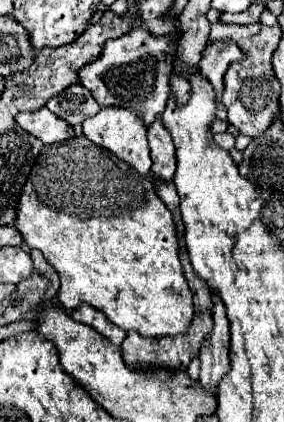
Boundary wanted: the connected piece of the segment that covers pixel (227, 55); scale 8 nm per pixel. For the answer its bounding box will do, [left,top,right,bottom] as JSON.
[198,41,242,93]

